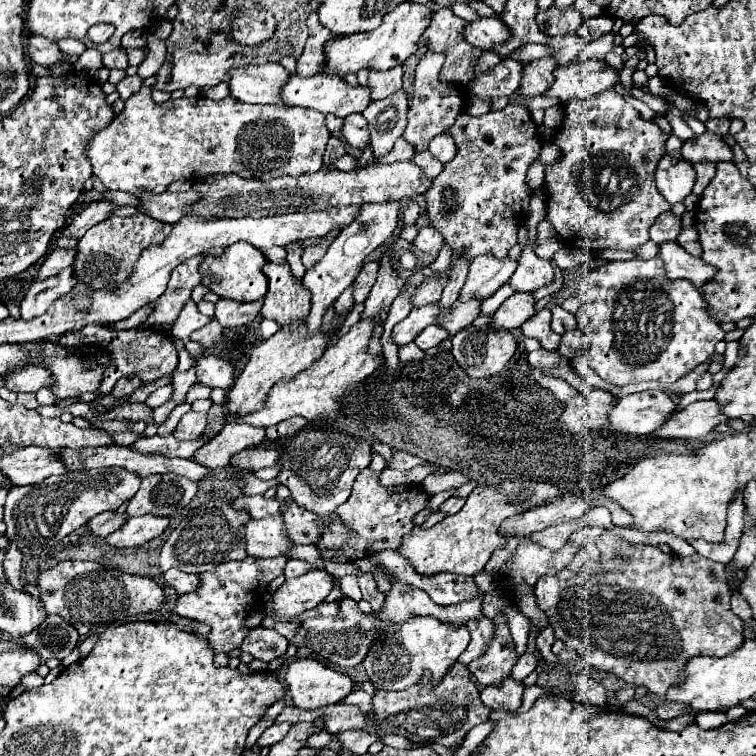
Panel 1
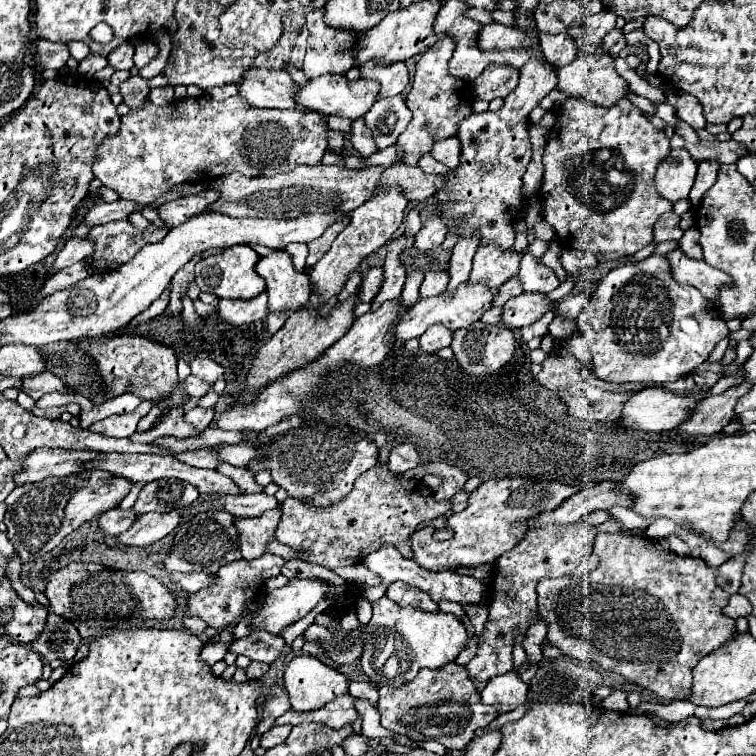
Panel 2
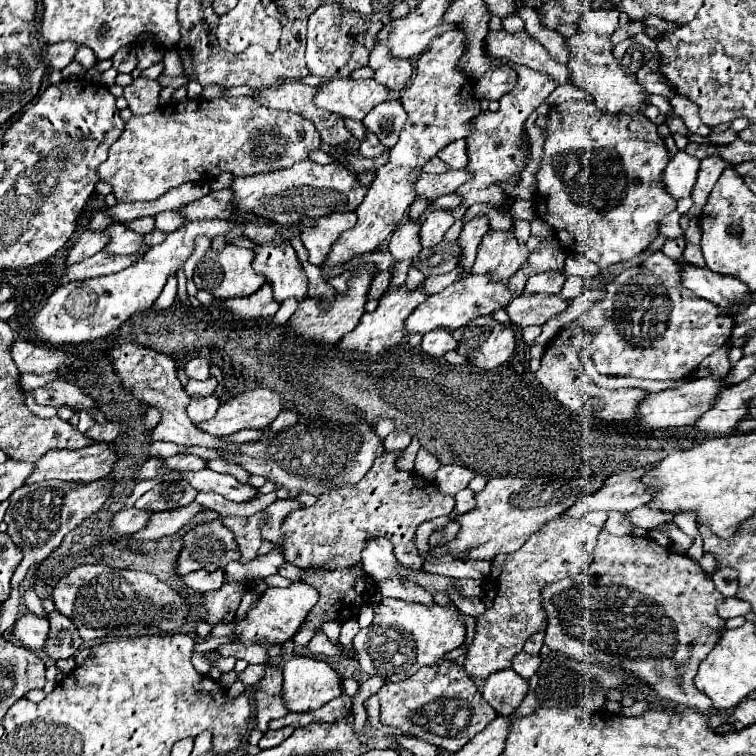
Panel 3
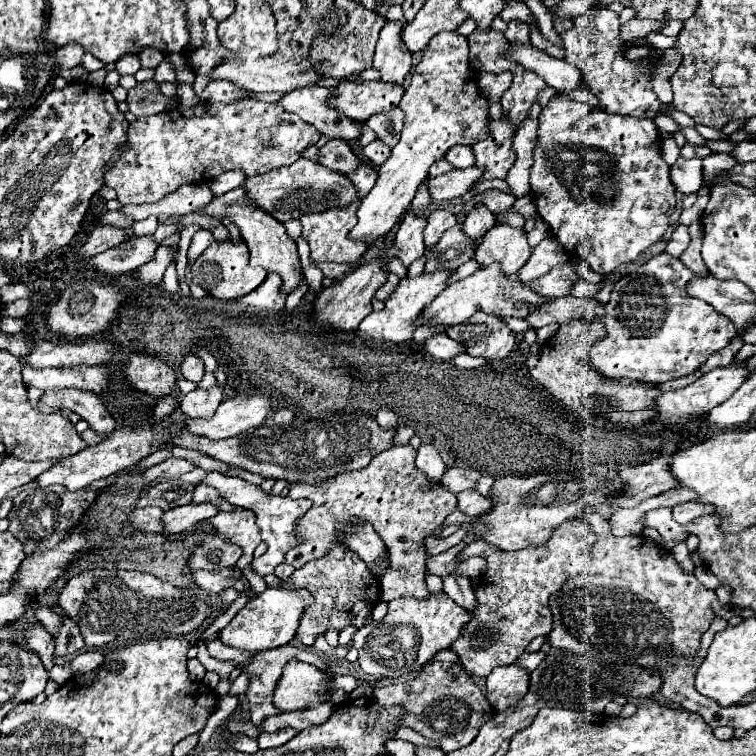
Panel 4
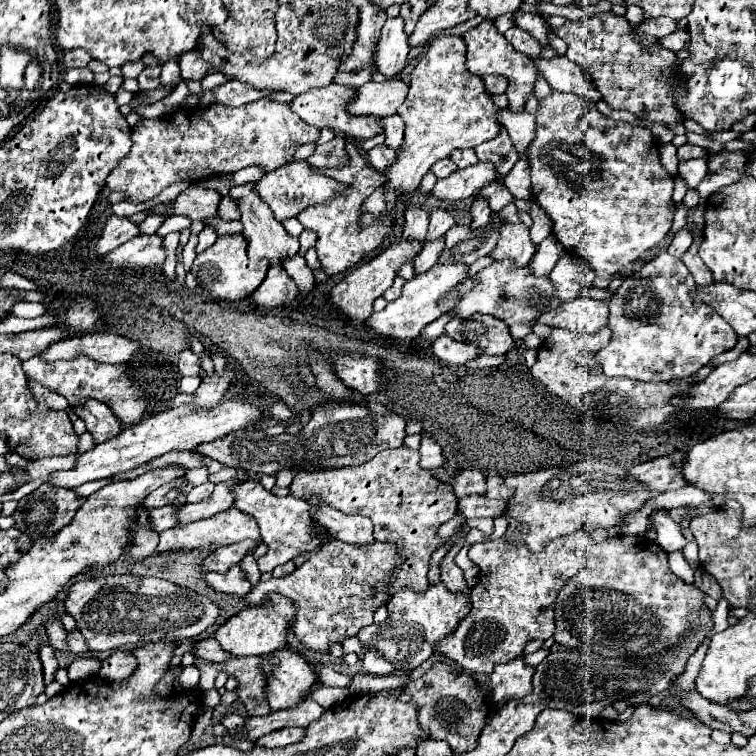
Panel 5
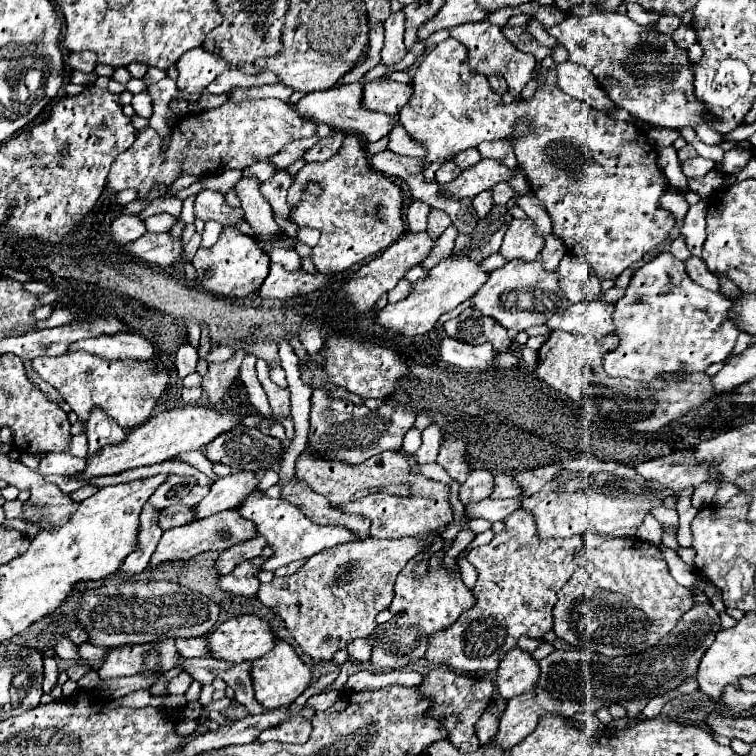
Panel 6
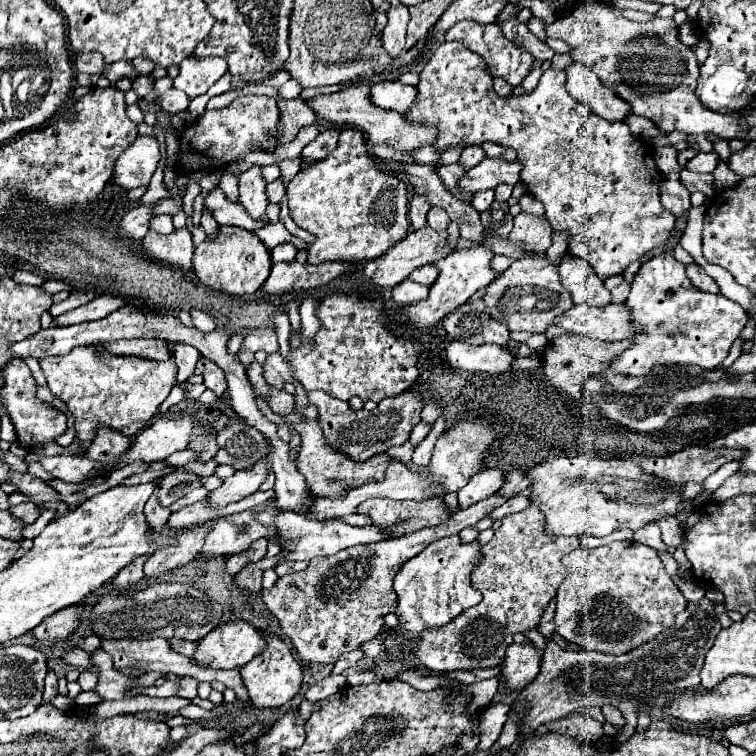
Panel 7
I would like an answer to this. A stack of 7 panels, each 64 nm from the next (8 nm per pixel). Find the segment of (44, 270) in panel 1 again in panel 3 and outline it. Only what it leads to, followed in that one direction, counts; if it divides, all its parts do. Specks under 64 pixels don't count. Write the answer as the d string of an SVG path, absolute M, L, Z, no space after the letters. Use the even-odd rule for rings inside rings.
M86 230L86 232L72 244L72 248L68 250L68 254L66 254L66 258L64 258L64 266L82 262L82 260L88 258L88 256L94 256L96 252L100 252L100 250L106 246L106 242L108 242L108 238L106 238L102 232L90 232L90 230Z

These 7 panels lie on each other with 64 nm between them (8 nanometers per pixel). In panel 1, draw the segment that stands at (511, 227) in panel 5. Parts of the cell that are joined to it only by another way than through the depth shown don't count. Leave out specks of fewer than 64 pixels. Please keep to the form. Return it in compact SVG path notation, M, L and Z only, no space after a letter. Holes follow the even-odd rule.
M492 254L476 256L470 262L466 284L460 290L460 300L470 300L470 298L486 300L486 298L490 298L502 284L508 282L508 278L516 270L516 264L518 262L510 260L510 258L496 260Z

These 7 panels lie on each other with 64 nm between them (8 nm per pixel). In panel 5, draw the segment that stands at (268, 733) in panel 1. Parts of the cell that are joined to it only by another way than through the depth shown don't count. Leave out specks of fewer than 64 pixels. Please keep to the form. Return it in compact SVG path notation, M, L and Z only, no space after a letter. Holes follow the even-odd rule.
M282 728L282 730L276 730L276 732L270 732L262 738L256 740L258 746L288 746L288 744L294 744L298 740L302 740L304 736L304 728Z

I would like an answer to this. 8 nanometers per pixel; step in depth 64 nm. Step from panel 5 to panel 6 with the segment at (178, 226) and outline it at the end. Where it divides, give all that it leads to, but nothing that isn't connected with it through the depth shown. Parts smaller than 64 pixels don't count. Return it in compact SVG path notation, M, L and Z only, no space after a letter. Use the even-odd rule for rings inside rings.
M190 196L190 198L186 198L184 200L184 208L182 208L182 212L180 212L180 216L176 218L178 222L182 222L182 224L194 224L194 210L192 210L192 200L194 200L194 196Z

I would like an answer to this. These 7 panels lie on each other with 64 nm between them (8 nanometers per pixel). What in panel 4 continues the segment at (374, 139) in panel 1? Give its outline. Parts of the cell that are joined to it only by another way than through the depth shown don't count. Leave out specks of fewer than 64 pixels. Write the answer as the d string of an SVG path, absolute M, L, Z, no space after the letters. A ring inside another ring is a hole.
M396 106L394 110L388 110L386 114L372 114L368 120L366 120L366 126L370 130L374 130L378 134L378 138L394 148L398 144L398 138L400 138L400 130L402 130L402 122L404 122L404 114L402 110Z

